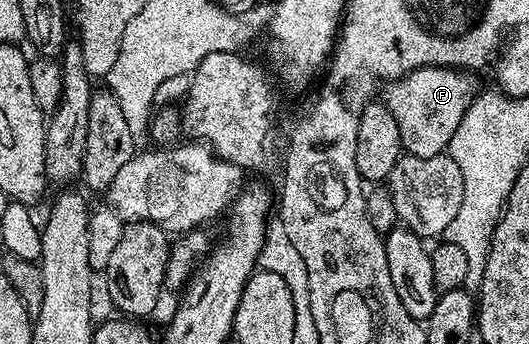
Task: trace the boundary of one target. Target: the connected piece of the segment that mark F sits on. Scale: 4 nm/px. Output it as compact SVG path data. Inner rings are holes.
M421 67L408 73L402 79L395 79L384 96L384 102L392 117L396 119L396 126L400 129L402 149L405 154L420 158L436 157L449 148L452 133L456 133L456 125L464 121L464 113L470 107L472 92L470 92L469 74L448 67Z

